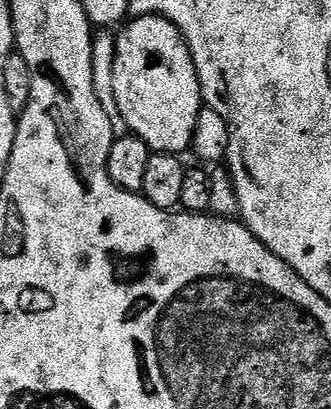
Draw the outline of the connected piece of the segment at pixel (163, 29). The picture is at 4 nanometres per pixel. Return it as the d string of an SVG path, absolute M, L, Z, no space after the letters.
M133 16L119 30L114 55L114 99L118 103L118 111L122 111L122 119L126 119L129 134L141 137L152 153L184 155L191 150L192 136L202 108L200 80L192 53L173 21L164 17Z

